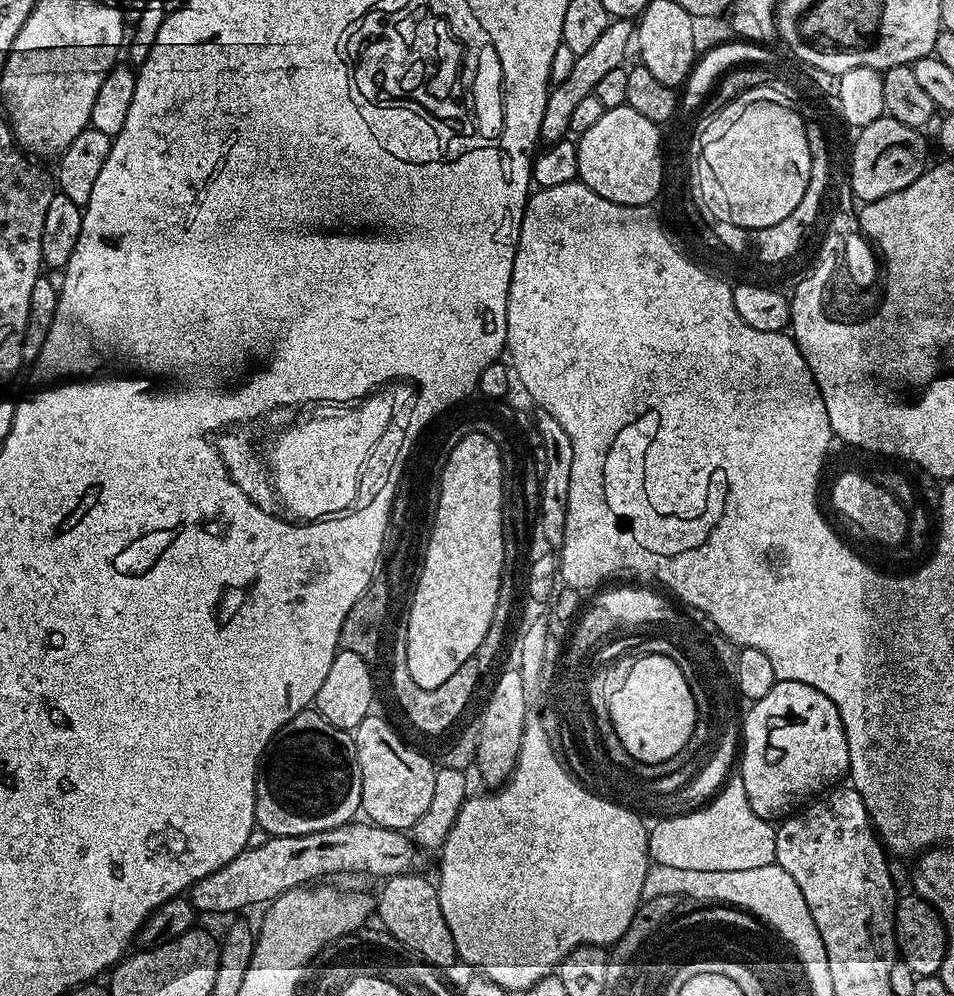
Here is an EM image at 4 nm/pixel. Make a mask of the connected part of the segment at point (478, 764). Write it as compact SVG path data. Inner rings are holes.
M518 670L504 672L496 680L488 701L484 704L484 713L478 718L477 752L474 763L475 771L480 771L482 779L488 786L499 786L512 777L514 766L522 746L522 734L526 722L530 719L528 712L530 697L523 692L522 674Z

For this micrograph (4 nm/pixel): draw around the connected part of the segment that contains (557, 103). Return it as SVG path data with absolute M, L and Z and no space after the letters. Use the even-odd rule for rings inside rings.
M616 18L609 22L606 26L606 30L602 30L601 36L594 41L594 46L590 46L590 50L586 50L586 54L577 56L574 66L570 70L570 75L567 76L561 84L555 85L555 87L549 91L548 101L546 102L546 114L542 114L542 126L540 127L540 140L543 141L545 145L550 145L554 142L558 142L559 140L563 140L569 135L570 117L574 115L574 109L576 109L587 96L591 96L595 93L598 81L600 81L607 72L614 70L615 68L619 68L625 63L623 61L624 55L627 54L628 48L630 52L630 45L633 43L633 40L633 21L628 18Z

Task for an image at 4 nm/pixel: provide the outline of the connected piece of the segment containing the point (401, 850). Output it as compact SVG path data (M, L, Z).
M349 822L301 836L274 836L238 853L226 866L192 885L186 894L197 913L216 912L227 915L238 910L272 903L282 893L314 882L318 876L334 872L365 872L368 876L403 876L413 871L418 848L403 831L383 828L371 822Z

